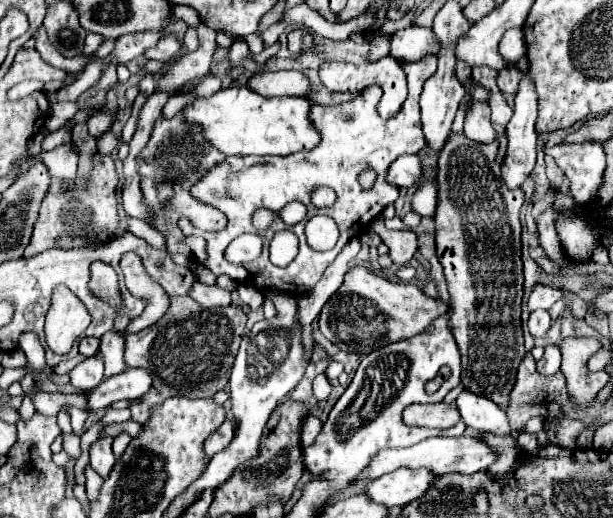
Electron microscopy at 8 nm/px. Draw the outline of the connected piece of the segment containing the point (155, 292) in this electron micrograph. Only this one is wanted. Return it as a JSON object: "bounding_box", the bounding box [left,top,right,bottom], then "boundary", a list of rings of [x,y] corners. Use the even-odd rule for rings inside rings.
{"bounding_box":[119,253,169,333],"boundary":[[[125,253],[119,265],[125,277],[125,287],[147,303],[143,313],[127,327],[129,333],[137,333],[141,329],[147,329],[149,325],[155,325],[155,321],[165,315],[165,311],[169,309],[169,295],[159,283],[149,277],[149,273],[145,273],[145,267],[141,265],[141,257],[137,257],[137,253]]]}

